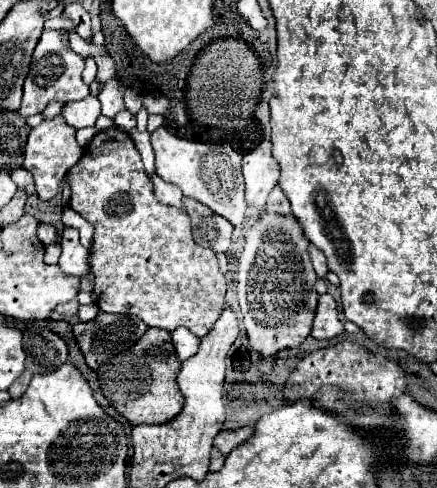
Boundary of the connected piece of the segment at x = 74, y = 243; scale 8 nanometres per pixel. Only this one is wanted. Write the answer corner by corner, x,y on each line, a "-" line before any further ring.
63,226
61,246
63,246
63,252
59,258
61,270
67,274
73,274
73,276
85,276
89,272
87,248
79,244
79,232
75,228

